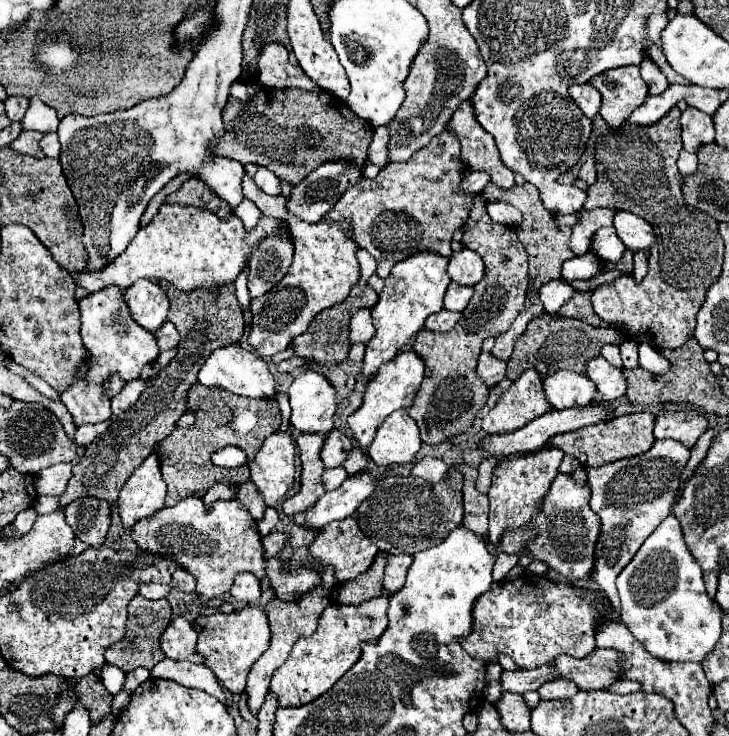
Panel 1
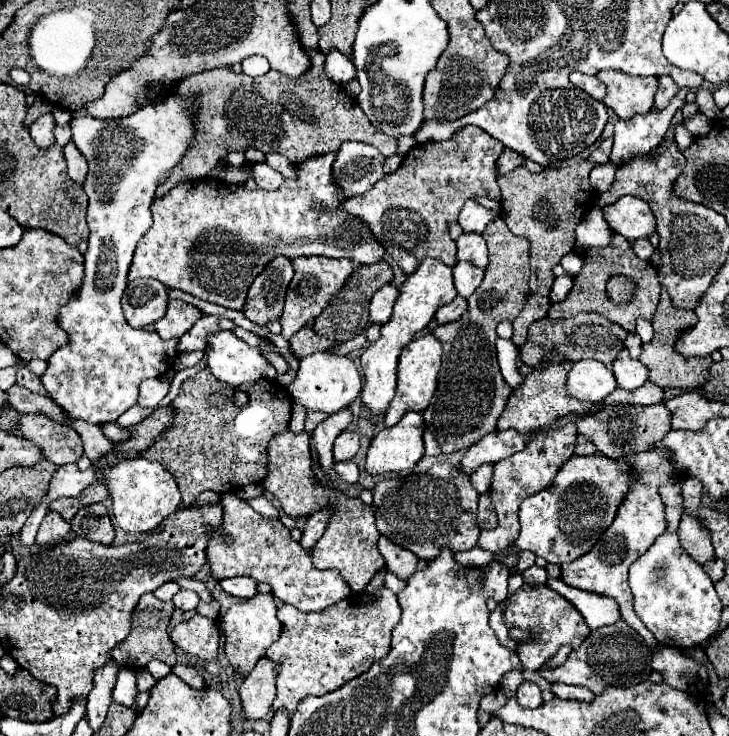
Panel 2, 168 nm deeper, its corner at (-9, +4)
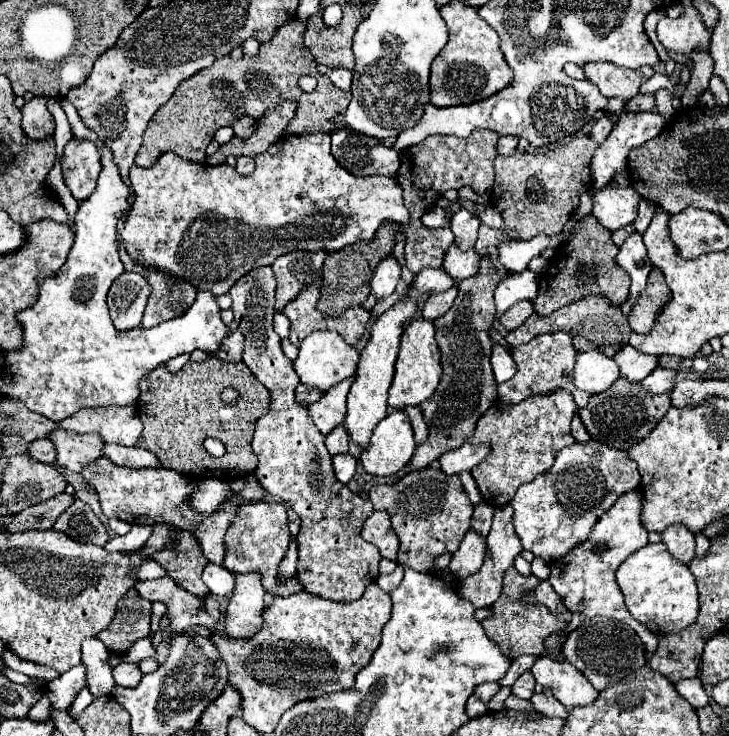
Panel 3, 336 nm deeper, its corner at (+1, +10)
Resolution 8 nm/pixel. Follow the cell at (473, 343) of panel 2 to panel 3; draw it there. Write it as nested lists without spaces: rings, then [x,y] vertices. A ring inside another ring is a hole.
[[[486,224],[480,226],[478,242],[474,250],[480,254],[480,270],[476,276],[458,282],[458,296],[452,308],[434,320],[436,326],[436,342],[440,348],[440,364],[442,364],[442,380],[436,392],[420,404],[424,420],[428,424],[430,436],[424,444],[418,446],[414,458],[410,460],[410,468],[426,468],[432,460],[438,460],[444,452],[466,444],[480,416],[490,408],[490,404],[498,398],[498,384],[494,380],[494,372],[490,366],[490,326],[496,318],[494,308],[494,290],[496,286],[510,276],[510,272],[500,264],[498,244],[508,242],[510,236],[504,230],[490,228]]]

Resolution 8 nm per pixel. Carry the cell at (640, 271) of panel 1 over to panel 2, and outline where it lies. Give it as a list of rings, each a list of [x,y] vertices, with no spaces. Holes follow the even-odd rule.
[[[636,240],[636,242],[632,242],[632,250],[634,250],[634,254],[638,256],[638,258],[642,258],[642,260],[650,260],[650,256],[652,256],[652,246],[650,246],[650,242],[648,240]]]

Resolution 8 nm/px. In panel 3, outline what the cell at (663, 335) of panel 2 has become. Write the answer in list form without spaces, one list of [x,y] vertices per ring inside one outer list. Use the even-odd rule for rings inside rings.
[[[652,268],[648,276],[648,286],[638,298],[638,304],[634,306],[632,314],[628,316],[630,328],[636,334],[648,334],[654,326],[654,318],[658,318],[658,312],[664,308],[664,304],[672,298],[670,288],[664,282],[662,270]]]

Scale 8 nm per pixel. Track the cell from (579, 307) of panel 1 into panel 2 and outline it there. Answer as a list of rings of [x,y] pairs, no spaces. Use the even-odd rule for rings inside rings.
[[[614,232],[612,242],[608,246],[588,248],[582,256],[584,256],[584,266],[574,276],[574,284],[572,284],[572,290],[568,292],[568,298],[564,298],[564,302],[556,302],[556,304],[550,306],[550,310],[548,310],[550,318],[570,318],[570,316],[576,316],[580,312],[596,312],[596,314],[602,314],[608,320],[620,324],[628,332],[634,332],[634,326],[636,326],[638,318],[652,320],[652,316],[656,312],[658,298],[660,298],[658,270],[652,264],[636,258],[628,240],[624,240],[620,234]],[[612,276],[626,276],[636,284],[636,294],[632,294],[632,298],[628,302],[616,304],[608,298],[606,284]]]

